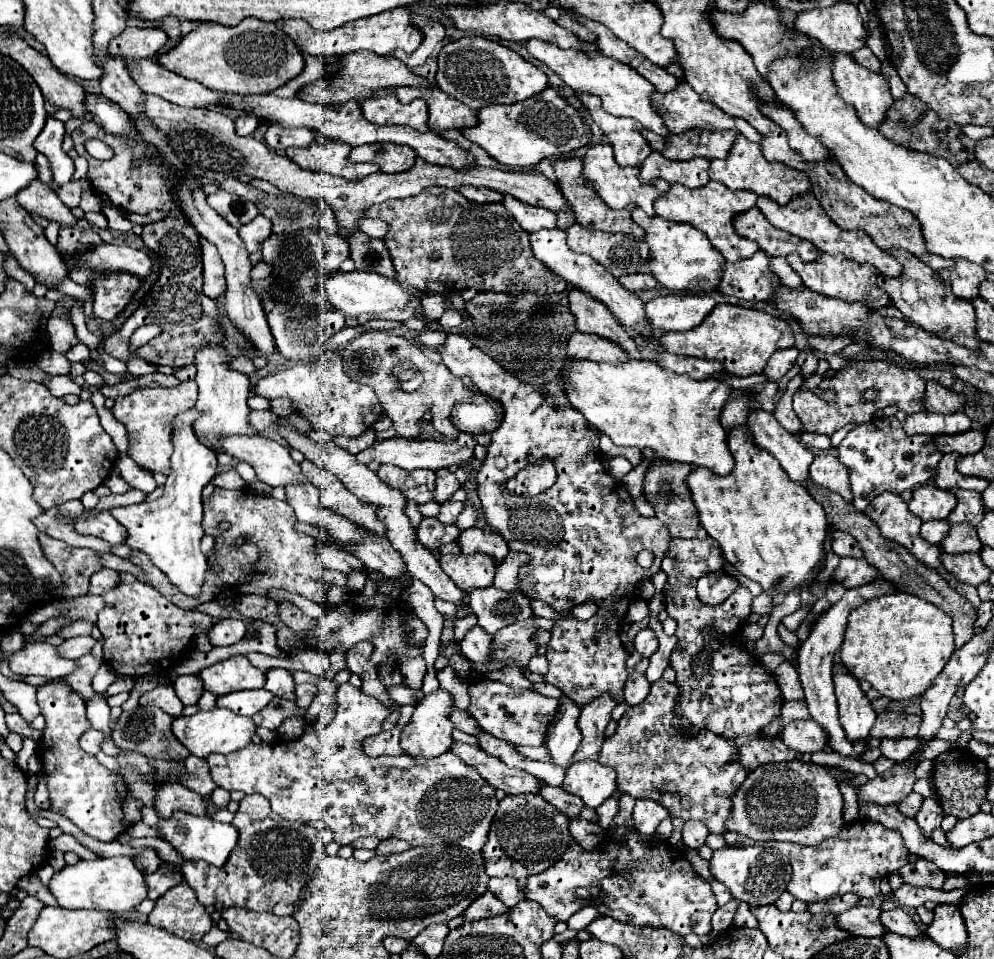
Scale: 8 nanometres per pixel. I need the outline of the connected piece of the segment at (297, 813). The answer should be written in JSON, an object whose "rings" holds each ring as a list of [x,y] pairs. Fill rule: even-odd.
{"rings":[[[344,683],[338,689],[338,713],[330,725],[308,725],[300,739],[282,745],[250,743],[246,749],[228,755],[214,753],[208,757],[212,779],[218,787],[228,791],[240,789],[248,795],[264,795],[272,803],[272,811],[288,821],[308,823],[312,819],[322,819],[332,829],[338,845],[350,845],[360,837],[378,837],[380,841],[396,837],[408,841],[412,847],[456,845],[480,853],[486,843],[492,817],[498,809],[494,787],[488,785],[476,769],[470,769],[470,765],[450,751],[434,761],[410,761],[404,755],[368,757],[360,747],[360,739],[380,733],[382,721],[388,713],[390,711],[386,711],[382,703],[366,697],[350,683]]]}

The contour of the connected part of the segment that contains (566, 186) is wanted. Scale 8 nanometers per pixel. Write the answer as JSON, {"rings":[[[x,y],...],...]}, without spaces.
{"rings":[[[570,157],[570,159],[558,159],[554,163],[554,171],[556,171],[556,177],[558,177],[558,187],[562,191],[562,195],[570,201],[570,207],[574,211],[574,217],[576,217],[576,223],[580,223],[582,227],[586,227],[588,231],[604,231],[604,233],[626,233],[626,235],[632,235],[640,241],[644,241],[644,229],[632,221],[632,211],[634,207],[626,207],[622,211],[614,211],[614,209],[608,209],[608,205],[598,197],[596,189],[592,187],[590,181],[586,181],[582,177],[582,159],[578,157]]]}

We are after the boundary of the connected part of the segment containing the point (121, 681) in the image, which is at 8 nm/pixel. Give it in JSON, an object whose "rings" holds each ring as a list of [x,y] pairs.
{"rings":[[[118,675],[116,681],[106,689],[106,693],[108,693],[108,695],[116,695],[116,693],[120,693],[120,691],[132,691],[132,687],[134,687],[134,679],[132,679],[132,677],[122,677],[122,675]]]}

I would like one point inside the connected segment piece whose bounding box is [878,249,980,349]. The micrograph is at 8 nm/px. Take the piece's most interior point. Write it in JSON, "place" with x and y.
{"place":[920,295]}

